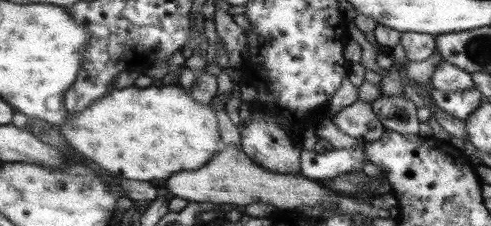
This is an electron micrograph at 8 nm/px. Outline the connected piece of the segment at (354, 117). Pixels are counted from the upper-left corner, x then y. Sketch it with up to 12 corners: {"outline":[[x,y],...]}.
{"outline":[[366,102],[330,118],[344,135],[370,143],[383,125]]}

